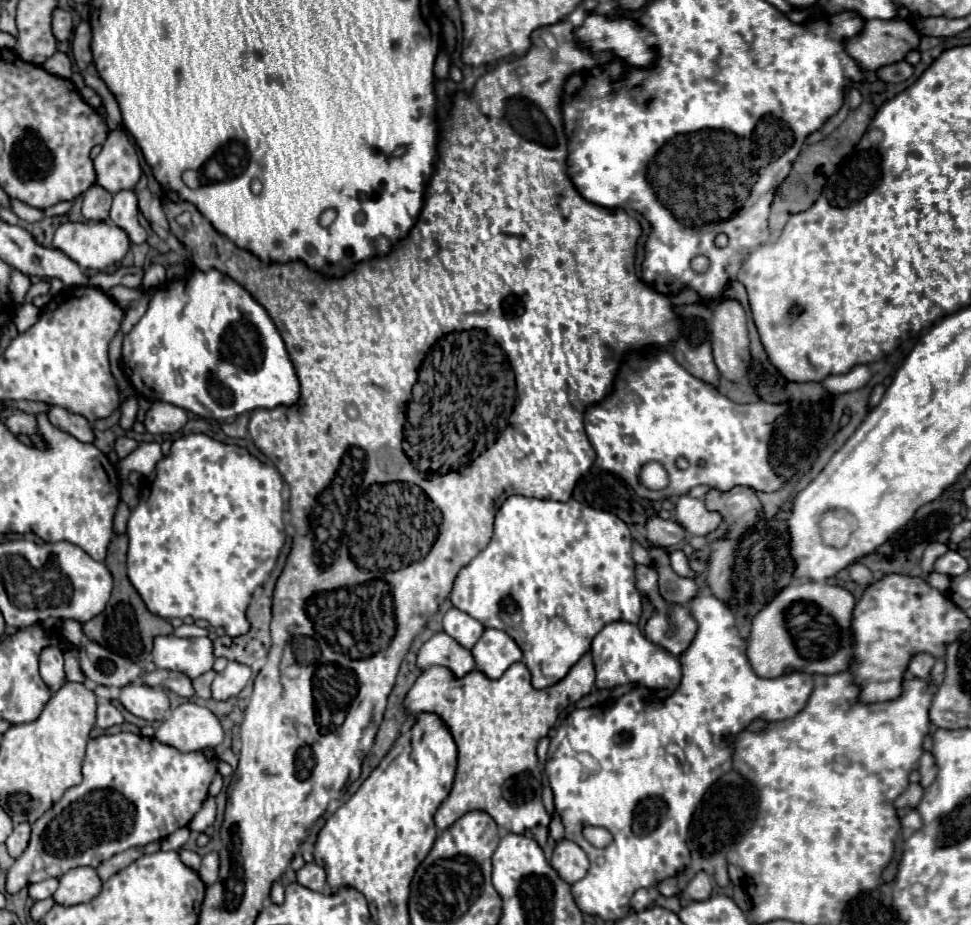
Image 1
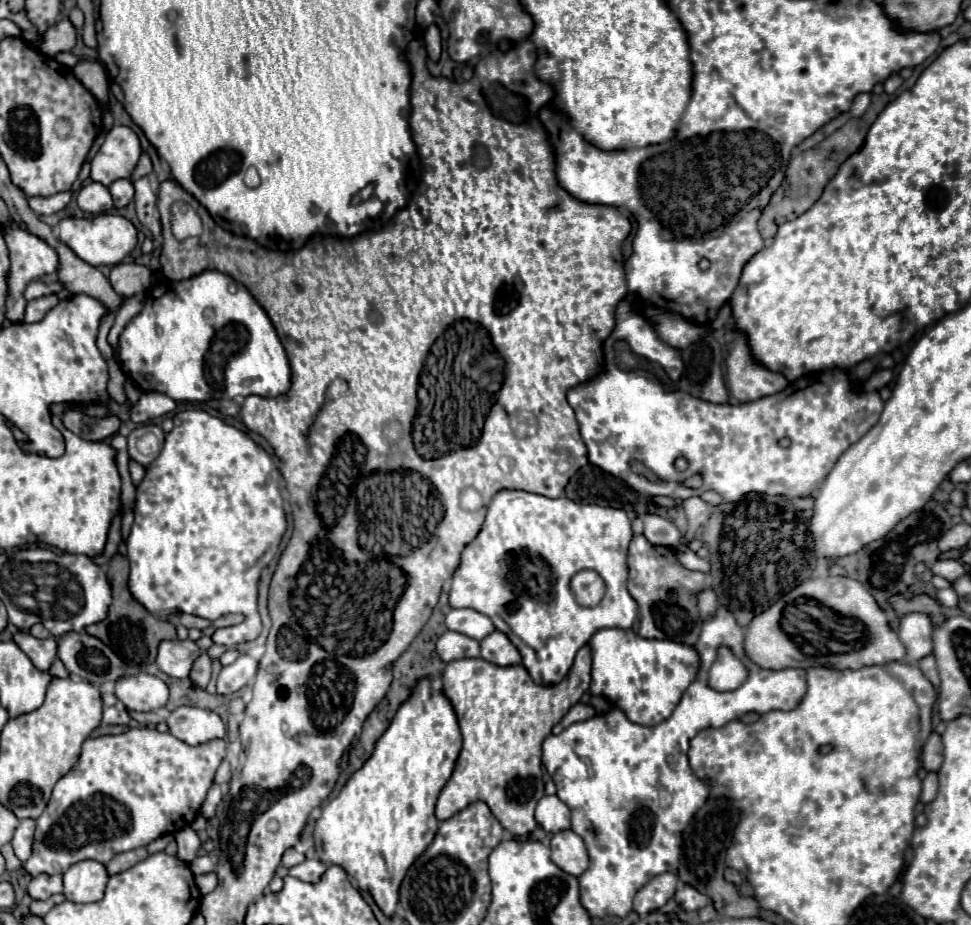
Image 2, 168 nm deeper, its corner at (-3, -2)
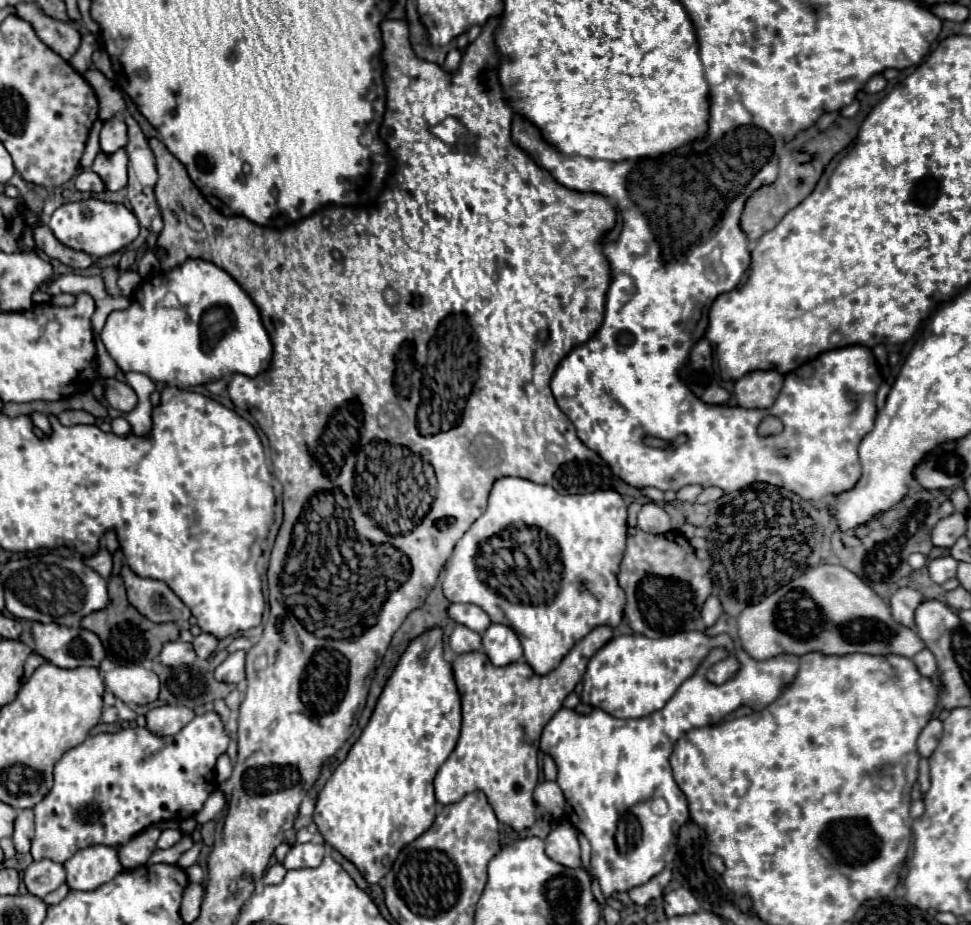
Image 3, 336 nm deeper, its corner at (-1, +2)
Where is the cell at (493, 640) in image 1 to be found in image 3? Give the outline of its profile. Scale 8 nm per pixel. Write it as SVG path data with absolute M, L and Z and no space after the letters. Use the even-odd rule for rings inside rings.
M490 624L482 634L482 646L494 666L506 666L522 658L522 646L510 626Z

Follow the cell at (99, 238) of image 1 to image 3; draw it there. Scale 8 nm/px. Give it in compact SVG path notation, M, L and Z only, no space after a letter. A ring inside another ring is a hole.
M98 198L62 204L60 208L54 210L54 214L48 222L48 228L64 246L82 250L82 252L90 254L92 258L104 258L108 254L114 254L114 252L126 248L138 236L138 230L140 230L138 218L134 218L134 214L124 204L102 202Z

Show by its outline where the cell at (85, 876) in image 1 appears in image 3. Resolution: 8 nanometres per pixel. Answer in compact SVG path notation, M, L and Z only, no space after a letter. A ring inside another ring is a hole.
M88 846L84 850L78 850L70 860L64 862L66 868L66 884L72 890L94 890L100 884L112 880L116 874L122 872L122 864L118 862L118 848L116 846Z

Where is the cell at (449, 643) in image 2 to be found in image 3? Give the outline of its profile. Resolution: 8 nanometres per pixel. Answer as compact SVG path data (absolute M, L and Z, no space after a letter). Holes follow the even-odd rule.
M458 624L450 636L450 648L456 652L456 654L464 654L464 652L474 652L474 650L480 650L482 648L482 642L480 642L480 634L470 630L468 626L462 626Z

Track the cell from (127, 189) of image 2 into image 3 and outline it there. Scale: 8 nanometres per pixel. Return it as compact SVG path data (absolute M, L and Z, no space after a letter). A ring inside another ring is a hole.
M116 150L114 154L98 154L94 158L92 170L102 178L108 190L120 190L126 186L126 164L128 164L128 154L126 150Z

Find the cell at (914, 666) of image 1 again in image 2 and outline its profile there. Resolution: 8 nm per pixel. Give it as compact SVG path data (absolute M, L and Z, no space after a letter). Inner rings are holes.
M906 614L900 620L900 642L906 648L906 658L904 662L916 664L920 662L920 658L932 654L932 624L930 618L926 614Z

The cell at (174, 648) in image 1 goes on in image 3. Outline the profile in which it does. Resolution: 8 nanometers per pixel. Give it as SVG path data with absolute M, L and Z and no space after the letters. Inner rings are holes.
M174 640L174 642L166 642L162 652L160 652L160 662L164 666L184 666L184 664L192 664L196 662L196 654L192 644L186 644L182 640Z

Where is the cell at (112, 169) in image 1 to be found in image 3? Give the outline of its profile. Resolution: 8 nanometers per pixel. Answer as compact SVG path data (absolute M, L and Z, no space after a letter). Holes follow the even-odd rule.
M110 118L104 122L102 132L100 132L100 146L102 152L112 154L118 148L124 148L128 144L128 134L126 134L126 124L118 118Z

